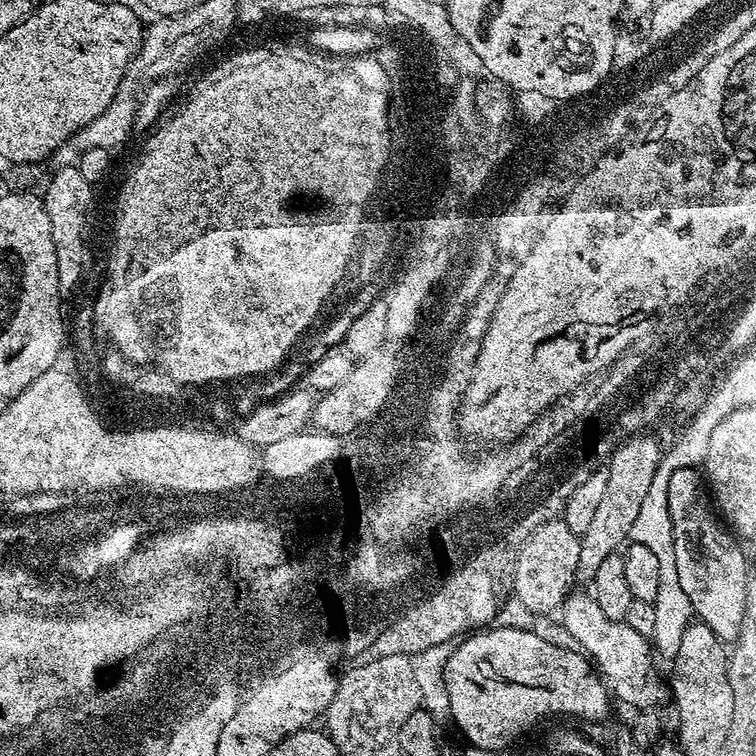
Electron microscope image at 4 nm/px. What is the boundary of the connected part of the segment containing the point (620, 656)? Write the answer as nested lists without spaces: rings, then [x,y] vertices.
[[[569,595],[559,609],[558,616],[564,619],[564,628],[577,640],[575,643],[590,657],[601,677],[606,681],[611,695],[624,704],[633,704],[636,710],[656,710],[664,699],[668,700],[670,688],[660,681],[656,668],[652,665],[654,648],[649,637],[630,630],[622,620],[611,620],[602,614],[598,602],[591,595]]]

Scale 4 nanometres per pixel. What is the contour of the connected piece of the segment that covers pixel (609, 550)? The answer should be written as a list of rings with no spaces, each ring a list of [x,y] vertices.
[[[649,434],[634,437],[630,442],[626,442],[616,456],[606,484],[605,496],[598,502],[589,529],[585,530],[580,539],[578,567],[574,576],[578,584],[589,585],[602,566],[603,559],[619,551],[627,543],[630,527],[634,526],[634,521],[638,518],[639,507],[642,506],[642,499],[646,498],[661,455],[662,447],[660,448],[654,436]]]

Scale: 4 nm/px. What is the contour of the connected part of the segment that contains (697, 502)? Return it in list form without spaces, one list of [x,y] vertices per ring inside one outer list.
[[[680,468],[672,473],[668,480],[668,505],[674,530],[674,562],[678,566],[678,582],[690,598],[693,613],[702,623],[710,626],[710,630],[714,630],[719,640],[731,642],[741,635],[744,625],[750,583],[748,560],[736,545],[737,537],[721,523],[712,508],[713,513],[707,508],[707,504],[710,500],[706,495],[706,484],[696,468]]]

